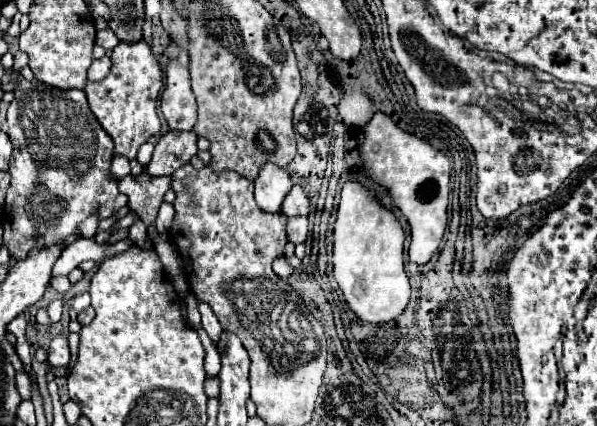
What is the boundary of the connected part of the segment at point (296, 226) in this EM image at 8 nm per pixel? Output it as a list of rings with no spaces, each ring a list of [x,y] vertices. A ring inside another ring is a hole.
[[[293,216],[287,218],[287,236],[293,244],[301,244],[307,240],[309,234],[309,222],[305,216]]]

